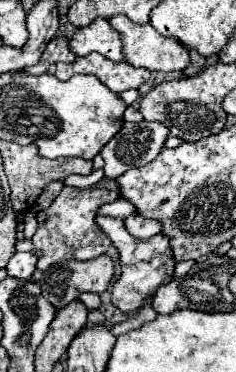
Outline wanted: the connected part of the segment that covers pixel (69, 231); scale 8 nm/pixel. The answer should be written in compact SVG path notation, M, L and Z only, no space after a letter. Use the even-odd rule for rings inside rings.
M103 177L97 185L93 185L93 187L89 187L89 189L63 187L63 191L61 191L59 197L51 203L51 207L37 213L39 227L37 227L37 231L35 231L33 245L43 251L43 257L39 259L37 267L39 267L41 271L45 271L47 267L51 267L51 265L55 265L55 263L59 263L59 261L65 261L65 259L87 261L93 259L93 257L103 255L103 253L109 249L111 241L95 223L95 215L97 215L97 209L99 209L103 203L115 201L115 199L119 199L119 197L121 197L121 193L119 193L117 181L107 179L107 177Z

